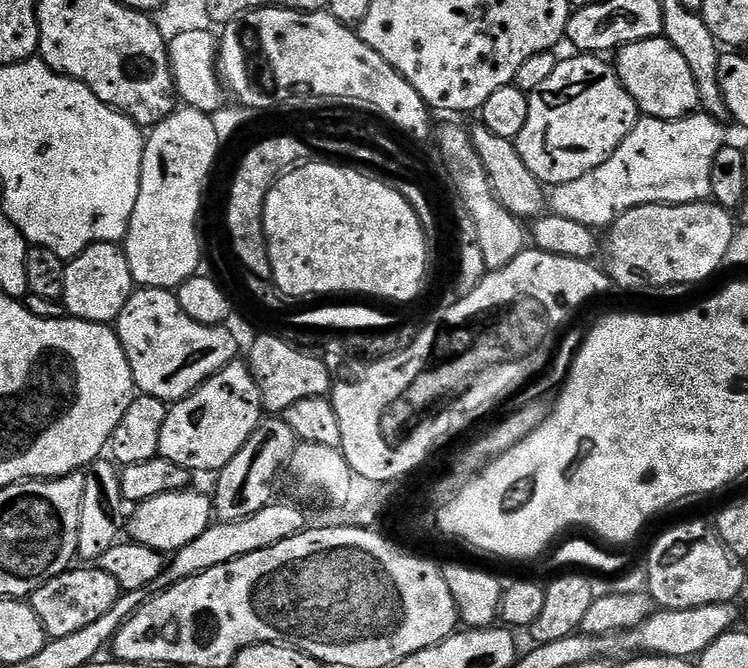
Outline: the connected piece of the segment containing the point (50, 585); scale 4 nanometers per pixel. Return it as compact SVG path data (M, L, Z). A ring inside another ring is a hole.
M98 566L80 567L84 568L69 568L32 592L30 603L34 614L42 618L42 626L51 639L66 638L66 634L75 634L85 626L90 626L90 622L102 618L102 614L106 614L106 610L110 610L110 606L114 606L122 594L118 582L114 582L114 578L110 578L110 574Z

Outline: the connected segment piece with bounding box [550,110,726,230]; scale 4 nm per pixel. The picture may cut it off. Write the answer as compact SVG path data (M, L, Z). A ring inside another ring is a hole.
M703 110L677 120L644 116L634 126L634 130L626 134L622 146L618 146L618 150L614 150L614 154L602 162L602 166L590 170L590 174L582 174L582 178L574 178L574 182L558 184L551 189L551 211L573 222L582 222L587 228L604 230L622 214L643 204L696 204L699 200L708 200L712 195L710 170L714 166L714 154L726 146L724 127L721 121L715 120Z

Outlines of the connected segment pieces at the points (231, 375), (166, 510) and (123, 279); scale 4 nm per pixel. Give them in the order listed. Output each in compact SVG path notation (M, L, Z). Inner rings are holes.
M237 358L221 372L215 372L190 395L169 407L168 417L162 426L162 438L158 438L159 456L196 474L219 473L226 462L246 446L250 434L254 434L260 425L263 412L264 404L252 371L243 359Z
M192 491L158 494L135 505L126 520L127 539L131 543L150 546L150 550L165 554L174 554L186 546L186 542L194 542L194 538L198 538L198 534L202 534L213 523L214 500L211 495L203 496L200 492Z
M119 243L91 244L89 248L82 250L82 254L67 261L64 269L66 286L62 304L63 307L68 307L69 317L107 325L111 325L119 318L134 291L130 262Z

